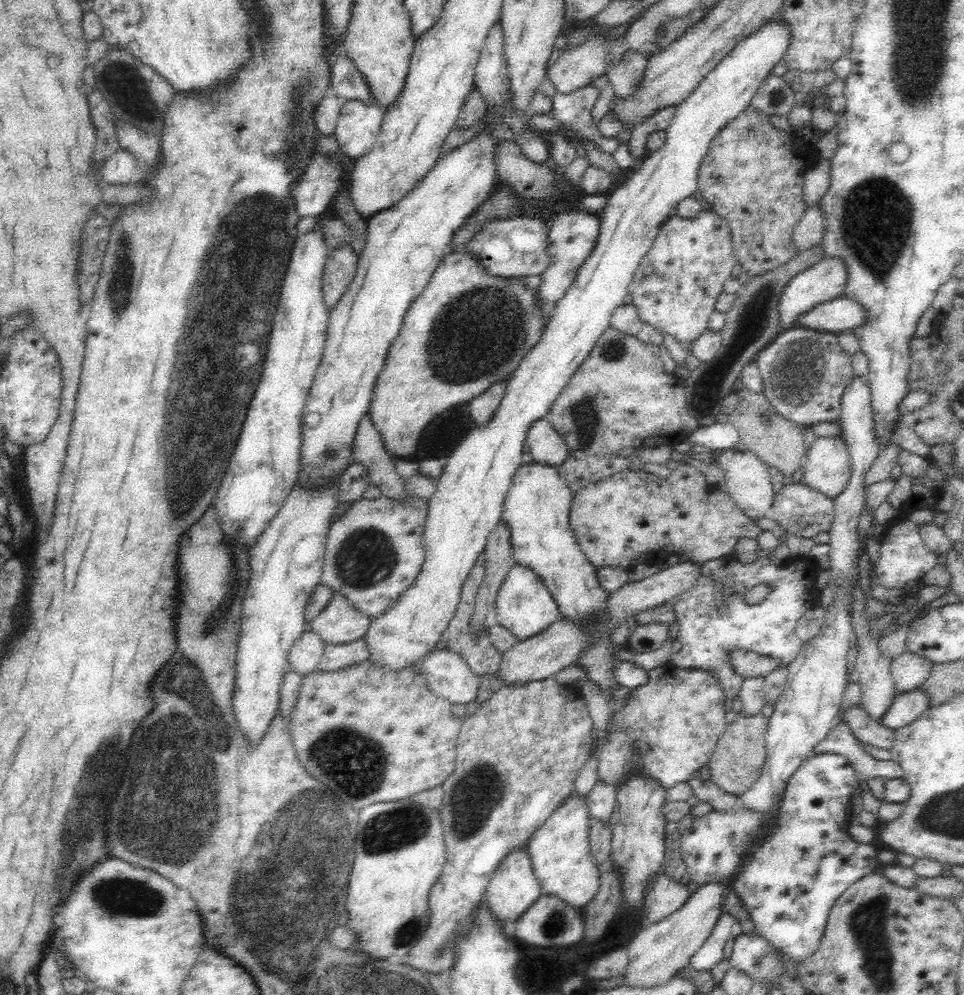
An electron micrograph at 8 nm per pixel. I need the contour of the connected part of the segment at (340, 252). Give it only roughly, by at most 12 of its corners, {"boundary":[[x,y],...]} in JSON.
{"boundary":[[350,245],[329,252],[323,300],[337,306],[356,276],[359,257]]}

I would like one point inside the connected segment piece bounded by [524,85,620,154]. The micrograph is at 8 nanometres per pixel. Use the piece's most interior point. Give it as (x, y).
(573, 111)

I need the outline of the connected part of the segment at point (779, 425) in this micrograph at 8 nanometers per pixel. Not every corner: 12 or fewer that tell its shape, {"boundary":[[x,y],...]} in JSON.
{"boundary":[[739,383],[730,414],[740,444],[789,477],[807,453],[805,426]]}

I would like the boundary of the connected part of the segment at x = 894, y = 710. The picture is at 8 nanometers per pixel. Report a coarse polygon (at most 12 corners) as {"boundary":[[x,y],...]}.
{"boundary":[[920,689],[894,694],[878,722],[892,730],[928,709]]}

